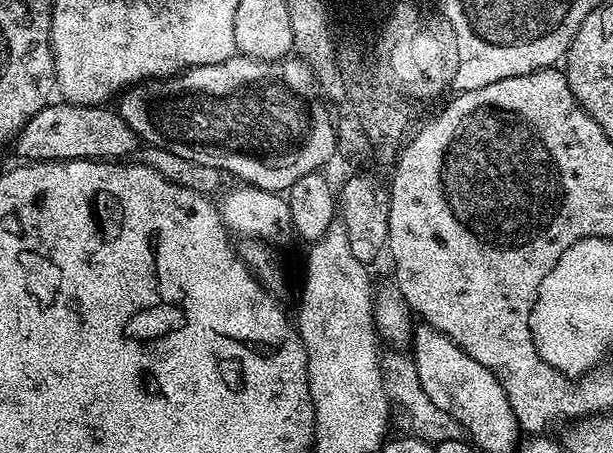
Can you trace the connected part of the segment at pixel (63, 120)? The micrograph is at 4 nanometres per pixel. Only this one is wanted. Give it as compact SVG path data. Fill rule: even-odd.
M49 103L23 127L14 141L14 152L30 162L46 160L122 160L140 146L140 139L119 114L106 106Z

